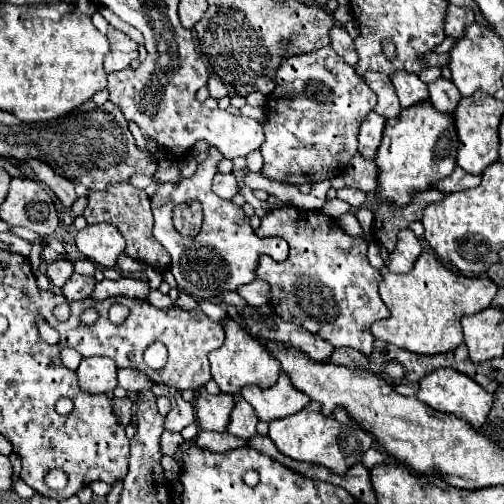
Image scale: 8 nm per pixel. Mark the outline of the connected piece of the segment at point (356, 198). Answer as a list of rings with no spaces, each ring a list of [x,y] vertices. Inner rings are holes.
[[[344,187],[344,189],[338,191],[338,199],[350,203],[352,207],[360,207],[366,201],[366,193],[362,193],[358,189],[352,189],[352,187]]]

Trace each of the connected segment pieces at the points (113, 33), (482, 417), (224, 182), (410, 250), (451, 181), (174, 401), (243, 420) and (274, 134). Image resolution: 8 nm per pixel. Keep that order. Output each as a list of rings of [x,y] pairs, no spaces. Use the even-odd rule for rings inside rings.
[[[94,13],[92,15],[92,23],[96,25],[96,29],[100,33],[104,33],[110,41],[110,53],[106,55],[104,59],[104,69],[106,73],[112,73],[112,71],[122,71],[130,65],[130,61],[138,59],[138,45],[128,37],[124,35],[122,31],[114,29],[100,13]]]
[[[434,369],[426,377],[420,379],[420,391],[416,395],[422,403],[430,405],[436,411],[442,413],[454,413],[456,417],[468,421],[474,429],[480,429],[492,409],[492,395],[484,391],[474,379],[470,379],[464,373],[458,373],[454,369]]]
[[[218,173],[214,177],[214,185],[212,185],[212,191],[222,197],[222,199],[232,199],[236,193],[238,193],[240,185],[238,185],[238,177],[234,173],[228,173],[228,175],[222,175]]]
[[[402,229],[398,233],[396,249],[390,253],[388,269],[392,273],[408,273],[414,267],[414,263],[416,263],[420,253],[422,253],[420,239],[416,239],[410,229]]]
[[[456,167],[452,171],[450,177],[444,177],[442,181],[438,181],[434,187],[446,193],[454,193],[454,191],[464,191],[464,189],[472,189],[480,183],[480,175],[470,175],[466,171],[462,171],[460,167]]]
[[[155,383],[152,391],[154,391],[155,396],[166,396],[171,401],[172,409],[166,415],[166,423],[164,423],[164,427],[168,431],[182,431],[184,427],[194,423],[194,407],[192,407],[192,403],[182,399],[178,389],[172,389],[172,387],[162,383]]]
[[[240,399],[230,415],[228,433],[242,437],[242,439],[250,439],[256,435],[256,423],[258,423],[258,417],[256,417],[254,409],[244,399]]]
[[[332,47],[286,57],[276,73],[274,97],[268,95],[266,123],[262,125],[266,139],[260,147],[264,167],[260,173],[270,181],[290,185],[332,179],[358,153],[358,129],[374,109],[376,95]]]

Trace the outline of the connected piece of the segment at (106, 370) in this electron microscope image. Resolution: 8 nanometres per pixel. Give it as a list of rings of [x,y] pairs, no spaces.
[[[90,357],[82,359],[80,367],[76,369],[78,385],[82,385],[82,391],[88,393],[108,393],[114,391],[118,385],[116,381],[116,363],[110,357]]]

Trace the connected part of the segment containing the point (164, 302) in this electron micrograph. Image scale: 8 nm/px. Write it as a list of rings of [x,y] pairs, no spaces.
[[[150,291],[148,297],[146,297],[146,301],[148,301],[150,305],[158,307],[158,309],[170,309],[170,307],[174,307],[174,301],[172,301],[168,295],[160,293],[160,291]]]

